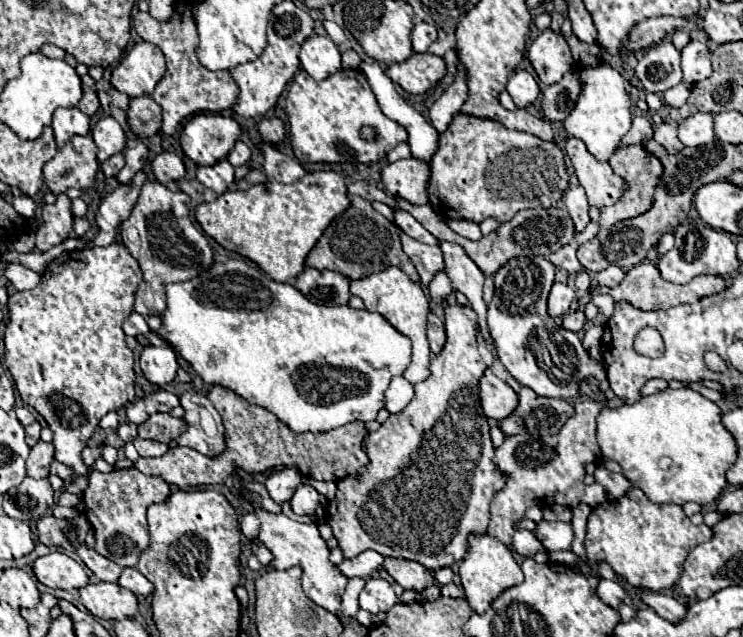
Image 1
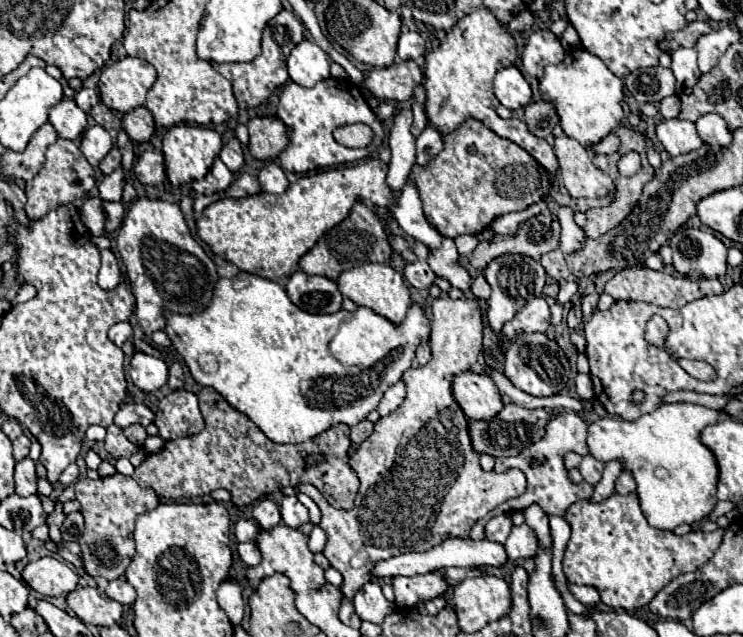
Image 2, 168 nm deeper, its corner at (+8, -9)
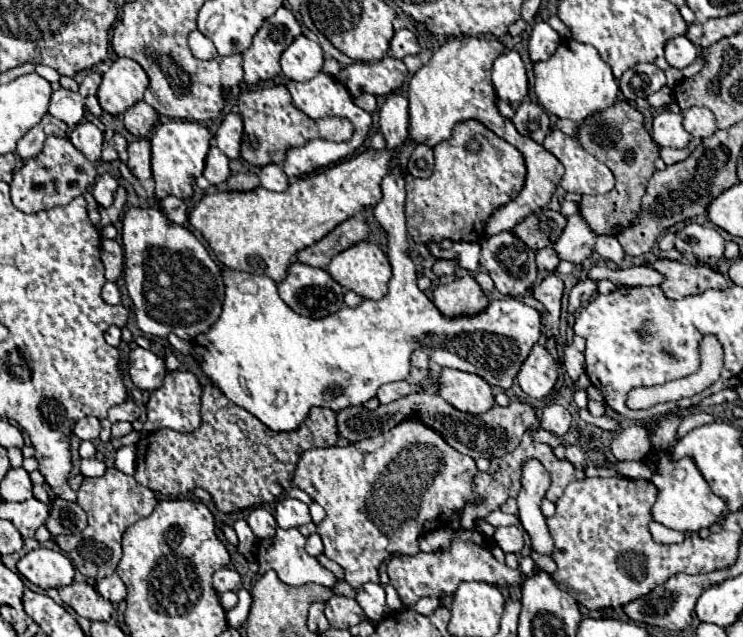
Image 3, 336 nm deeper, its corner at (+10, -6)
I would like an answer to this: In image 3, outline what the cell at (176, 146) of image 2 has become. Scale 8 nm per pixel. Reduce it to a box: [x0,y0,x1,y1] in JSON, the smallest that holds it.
[151,120,211,200]

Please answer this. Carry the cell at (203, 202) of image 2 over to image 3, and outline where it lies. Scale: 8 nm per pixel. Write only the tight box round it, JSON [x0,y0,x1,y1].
[161,196,187,224]

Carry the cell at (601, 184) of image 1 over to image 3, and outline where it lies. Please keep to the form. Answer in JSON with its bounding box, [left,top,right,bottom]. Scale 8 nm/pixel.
[543,130,615,194]

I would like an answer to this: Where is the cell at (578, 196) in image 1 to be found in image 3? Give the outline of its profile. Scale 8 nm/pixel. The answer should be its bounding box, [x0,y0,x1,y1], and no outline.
[553,216,595,264]

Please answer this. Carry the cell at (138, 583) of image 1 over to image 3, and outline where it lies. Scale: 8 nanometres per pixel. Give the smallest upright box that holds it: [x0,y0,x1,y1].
[95,574,127,604]

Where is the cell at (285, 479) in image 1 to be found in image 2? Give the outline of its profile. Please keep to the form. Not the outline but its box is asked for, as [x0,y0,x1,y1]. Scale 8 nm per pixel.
[253,499,281,529]

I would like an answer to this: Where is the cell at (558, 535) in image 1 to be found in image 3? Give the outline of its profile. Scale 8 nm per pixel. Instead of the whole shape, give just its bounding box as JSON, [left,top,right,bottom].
[493,526,523,554]

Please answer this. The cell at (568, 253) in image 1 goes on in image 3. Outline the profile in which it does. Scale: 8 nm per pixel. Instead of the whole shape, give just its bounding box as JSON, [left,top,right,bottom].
[537,248,559,272]

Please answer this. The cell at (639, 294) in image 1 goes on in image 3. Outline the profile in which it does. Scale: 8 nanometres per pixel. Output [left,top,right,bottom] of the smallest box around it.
[643,260,727,300]

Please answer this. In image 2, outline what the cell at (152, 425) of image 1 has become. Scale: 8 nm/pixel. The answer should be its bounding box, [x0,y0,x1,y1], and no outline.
[123,425,147,445]

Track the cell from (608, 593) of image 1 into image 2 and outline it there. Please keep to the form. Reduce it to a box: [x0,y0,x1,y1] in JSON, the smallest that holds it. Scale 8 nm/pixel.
[569,585,599,605]

